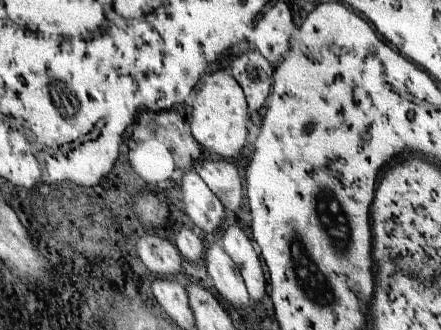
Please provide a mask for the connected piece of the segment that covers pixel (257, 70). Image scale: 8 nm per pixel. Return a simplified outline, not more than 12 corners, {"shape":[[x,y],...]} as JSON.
{"shape":[[260,52],[234,60],[234,80],[252,110],[272,90],[272,66]]}

